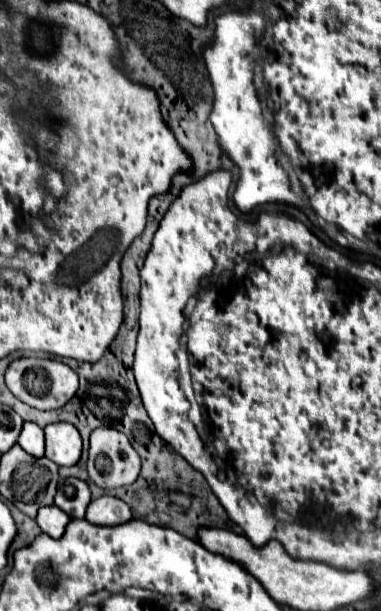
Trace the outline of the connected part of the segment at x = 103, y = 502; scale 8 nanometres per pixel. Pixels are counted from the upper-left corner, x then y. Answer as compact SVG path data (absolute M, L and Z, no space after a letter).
M103 495L89 503L85 519L93 525L121 525L121 523L131 521L133 517L131 517L131 509L125 501Z

